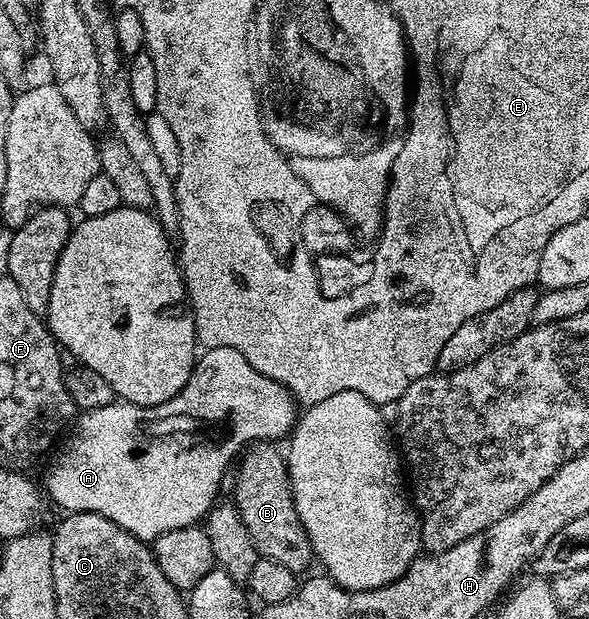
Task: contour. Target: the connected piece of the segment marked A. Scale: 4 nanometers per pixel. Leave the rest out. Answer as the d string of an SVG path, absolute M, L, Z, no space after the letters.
M235 347L205 349L198 356L191 371L191 379L187 379L183 391L179 391L179 395L167 399L167 403L159 403L158 405L114 403L107 407L99 407L98 409L82 412L76 418L75 426L77 425L77 430L74 431L73 437L66 436L60 442L60 445L62 444L61 450L59 450L59 445L56 452L52 454L52 457L54 456L53 462L50 463L49 470L45 473L43 489L47 494L48 500L50 497L59 508L65 509L61 511L68 511L69 513L98 513L107 519L111 519L116 525L123 527L131 535L138 537L140 541L151 543L159 535L163 535L167 531L175 531L188 525L197 525L218 500L219 494L217 492L221 489L221 480L224 479L225 472L229 469L229 464L231 464L231 469L235 458L242 452L243 447L254 441L272 441L277 443L280 442L280 437L281 440L288 438L293 431L293 422L297 420L298 416L299 406L294 401L293 396L290 395L289 389L279 383L275 383L271 379L267 379L267 375L255 371L255 367L251 367L251 363L247 363L247 359L243 359L243 355L239 355L239 351L235 351Z

